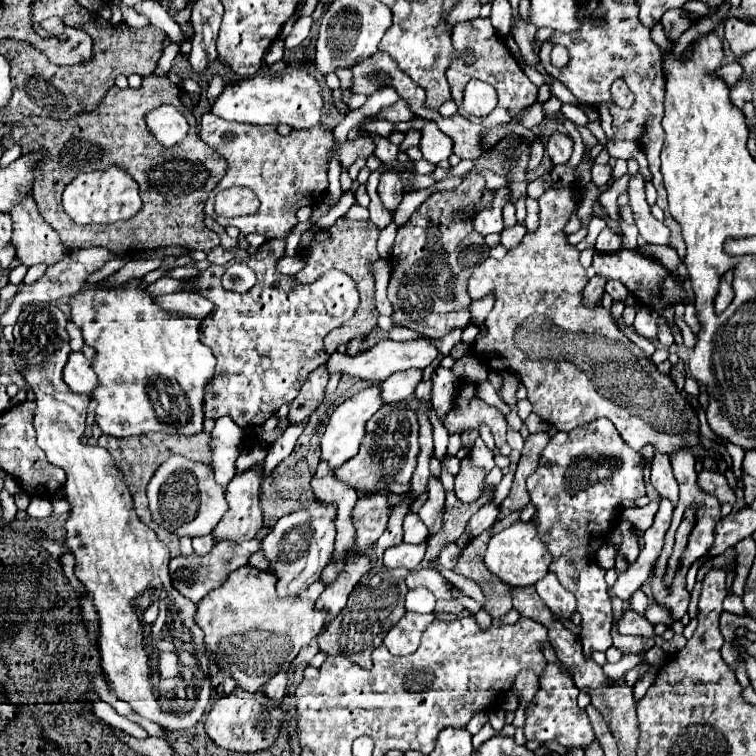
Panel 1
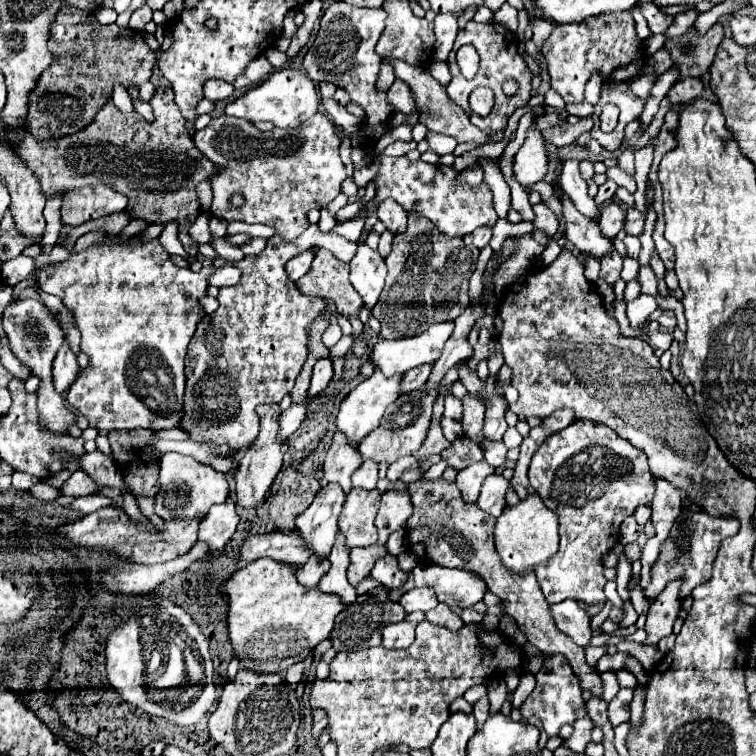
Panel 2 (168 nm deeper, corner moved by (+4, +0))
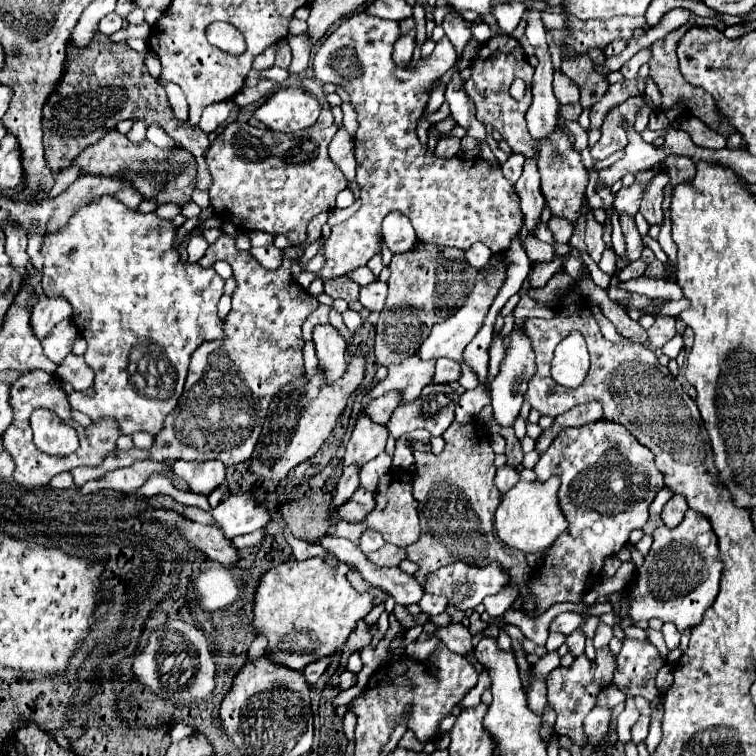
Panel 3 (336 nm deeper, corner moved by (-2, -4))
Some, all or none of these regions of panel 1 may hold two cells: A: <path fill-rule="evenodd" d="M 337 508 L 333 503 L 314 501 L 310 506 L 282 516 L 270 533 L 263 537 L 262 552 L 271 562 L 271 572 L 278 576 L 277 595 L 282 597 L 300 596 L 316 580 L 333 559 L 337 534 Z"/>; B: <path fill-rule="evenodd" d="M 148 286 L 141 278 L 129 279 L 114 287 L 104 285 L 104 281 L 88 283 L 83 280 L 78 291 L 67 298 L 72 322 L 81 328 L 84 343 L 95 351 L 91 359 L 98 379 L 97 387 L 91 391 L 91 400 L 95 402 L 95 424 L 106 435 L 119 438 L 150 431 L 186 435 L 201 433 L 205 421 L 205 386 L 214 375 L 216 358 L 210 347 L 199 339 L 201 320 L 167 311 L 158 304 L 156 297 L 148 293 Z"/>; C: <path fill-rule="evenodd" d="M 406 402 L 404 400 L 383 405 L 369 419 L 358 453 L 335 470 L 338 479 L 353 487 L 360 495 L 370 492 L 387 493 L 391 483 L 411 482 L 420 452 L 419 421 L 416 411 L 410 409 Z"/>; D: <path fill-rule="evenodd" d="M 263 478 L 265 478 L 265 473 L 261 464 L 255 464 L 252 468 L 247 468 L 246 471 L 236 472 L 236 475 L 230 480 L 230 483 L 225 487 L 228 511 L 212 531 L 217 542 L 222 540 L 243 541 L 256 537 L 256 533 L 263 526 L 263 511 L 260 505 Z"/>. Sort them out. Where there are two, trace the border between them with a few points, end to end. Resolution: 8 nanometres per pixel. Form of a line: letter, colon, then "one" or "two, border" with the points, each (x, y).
A: one
B: one
C: one
D: one

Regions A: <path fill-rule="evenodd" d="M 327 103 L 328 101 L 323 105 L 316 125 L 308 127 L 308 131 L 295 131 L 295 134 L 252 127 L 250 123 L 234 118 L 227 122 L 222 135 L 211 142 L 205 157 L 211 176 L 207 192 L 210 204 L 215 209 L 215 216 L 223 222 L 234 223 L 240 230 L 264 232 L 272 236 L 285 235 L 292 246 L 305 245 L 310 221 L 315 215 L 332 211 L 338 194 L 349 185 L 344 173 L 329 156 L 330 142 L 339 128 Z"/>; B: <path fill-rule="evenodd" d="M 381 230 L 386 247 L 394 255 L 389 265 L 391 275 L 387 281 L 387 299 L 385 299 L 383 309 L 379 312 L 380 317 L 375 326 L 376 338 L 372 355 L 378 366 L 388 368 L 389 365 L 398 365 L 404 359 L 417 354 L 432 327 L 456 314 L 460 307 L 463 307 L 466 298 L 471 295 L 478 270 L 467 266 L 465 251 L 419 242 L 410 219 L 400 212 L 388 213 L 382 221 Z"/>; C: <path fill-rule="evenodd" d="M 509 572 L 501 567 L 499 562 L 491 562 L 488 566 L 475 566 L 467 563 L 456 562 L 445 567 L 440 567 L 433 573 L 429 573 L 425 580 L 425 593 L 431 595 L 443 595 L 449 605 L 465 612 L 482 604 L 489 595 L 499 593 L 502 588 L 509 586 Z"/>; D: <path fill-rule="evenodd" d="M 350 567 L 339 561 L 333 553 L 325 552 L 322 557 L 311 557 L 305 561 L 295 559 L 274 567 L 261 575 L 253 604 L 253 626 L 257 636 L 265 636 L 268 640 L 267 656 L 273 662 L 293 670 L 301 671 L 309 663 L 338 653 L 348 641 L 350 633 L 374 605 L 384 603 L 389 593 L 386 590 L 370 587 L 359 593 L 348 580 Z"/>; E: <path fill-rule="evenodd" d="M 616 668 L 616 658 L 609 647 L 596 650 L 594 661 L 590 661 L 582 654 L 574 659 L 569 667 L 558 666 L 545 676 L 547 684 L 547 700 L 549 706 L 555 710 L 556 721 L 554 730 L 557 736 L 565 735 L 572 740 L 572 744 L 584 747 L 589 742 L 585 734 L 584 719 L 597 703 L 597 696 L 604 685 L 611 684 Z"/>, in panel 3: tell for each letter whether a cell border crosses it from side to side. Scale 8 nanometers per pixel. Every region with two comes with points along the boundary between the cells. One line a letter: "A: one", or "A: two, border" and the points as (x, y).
A: one
B: two, border (418, 241), (410, 250), (394, 254)
C: one
D: one
E: one

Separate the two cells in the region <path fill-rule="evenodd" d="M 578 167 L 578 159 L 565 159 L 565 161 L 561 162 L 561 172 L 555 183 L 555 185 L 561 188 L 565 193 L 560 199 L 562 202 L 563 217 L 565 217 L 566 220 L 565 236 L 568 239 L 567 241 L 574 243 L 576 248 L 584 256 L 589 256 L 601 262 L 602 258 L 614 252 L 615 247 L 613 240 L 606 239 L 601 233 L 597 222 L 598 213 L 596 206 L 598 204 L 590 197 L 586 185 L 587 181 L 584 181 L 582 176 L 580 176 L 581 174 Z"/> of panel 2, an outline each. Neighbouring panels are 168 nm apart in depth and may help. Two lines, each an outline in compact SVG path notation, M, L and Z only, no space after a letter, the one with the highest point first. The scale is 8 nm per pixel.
M565 159L561 162L561 172L555 185L569 197L580 214L586 218L597 220L596 202L588 193L587 181L580 176L578 159Z
M561 197L563 217L566 220L565 236L584 255L601 262L602 258L614 252L613 240L602 235L597 220L586 218L576 209L569 197Z

